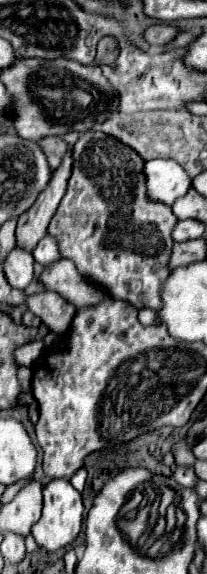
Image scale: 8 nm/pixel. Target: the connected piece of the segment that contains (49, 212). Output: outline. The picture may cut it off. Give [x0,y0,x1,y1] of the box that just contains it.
[16,153,72,251]

